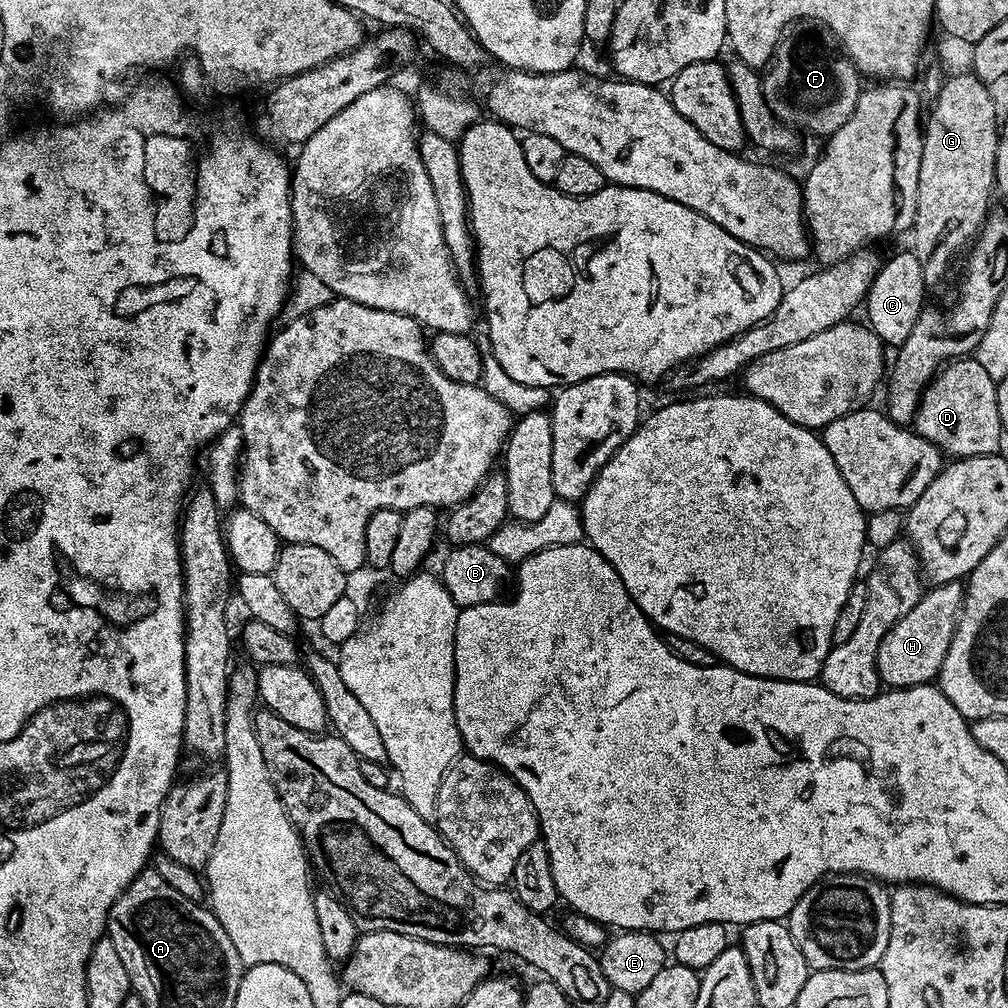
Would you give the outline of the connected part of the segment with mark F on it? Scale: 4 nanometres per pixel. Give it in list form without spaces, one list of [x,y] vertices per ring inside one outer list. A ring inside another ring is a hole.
[[[793,27],[777,44],[762,76],[764,97],[770,110],[783,124],[788,124],[804,134],[813,132],[816,136],[827,138],[840,129],[842,122],[846,122],[850,114],[854,114],[862,91],[862,77],[860,71],[853,66],[851,60],[838,47],[837,41],[827,31],[815,32],[812,28],[800,27]]]

